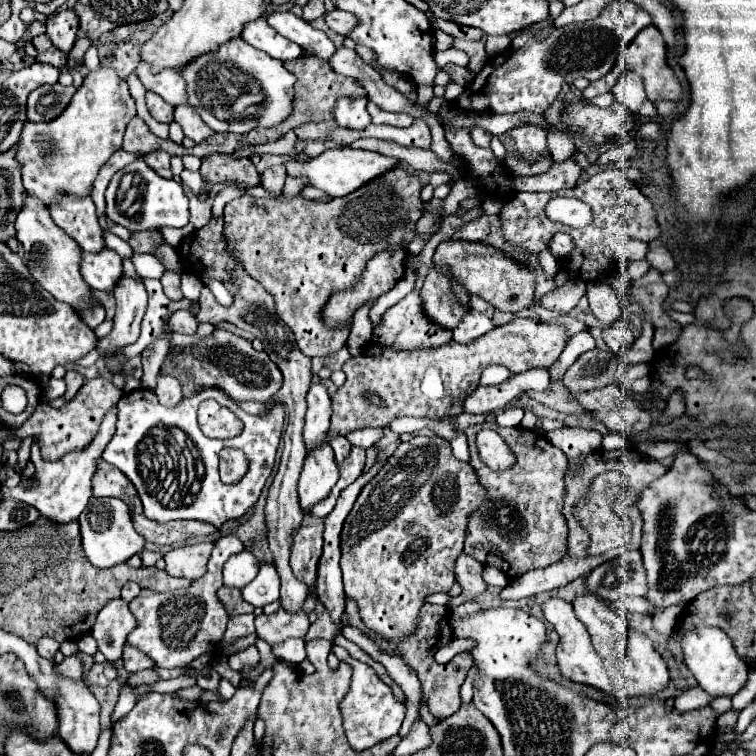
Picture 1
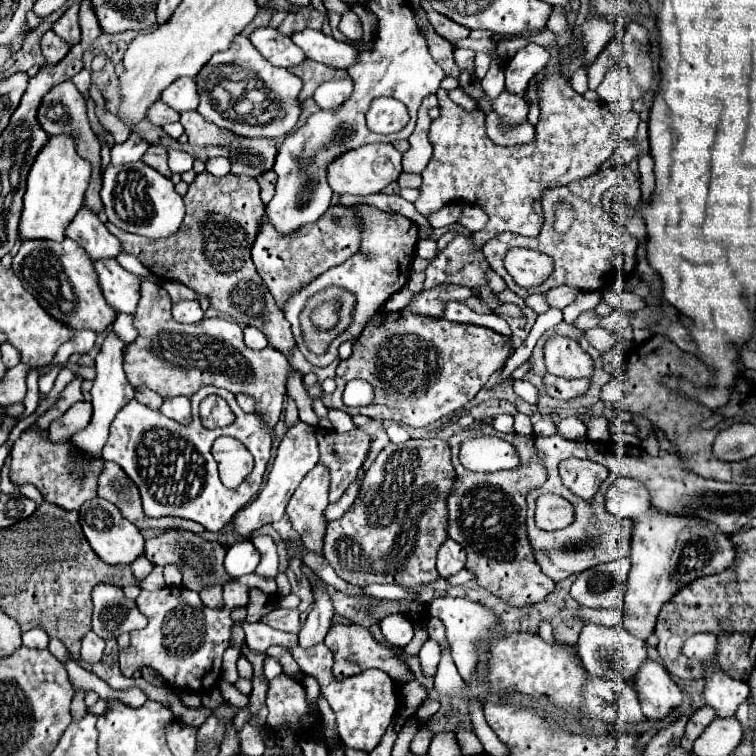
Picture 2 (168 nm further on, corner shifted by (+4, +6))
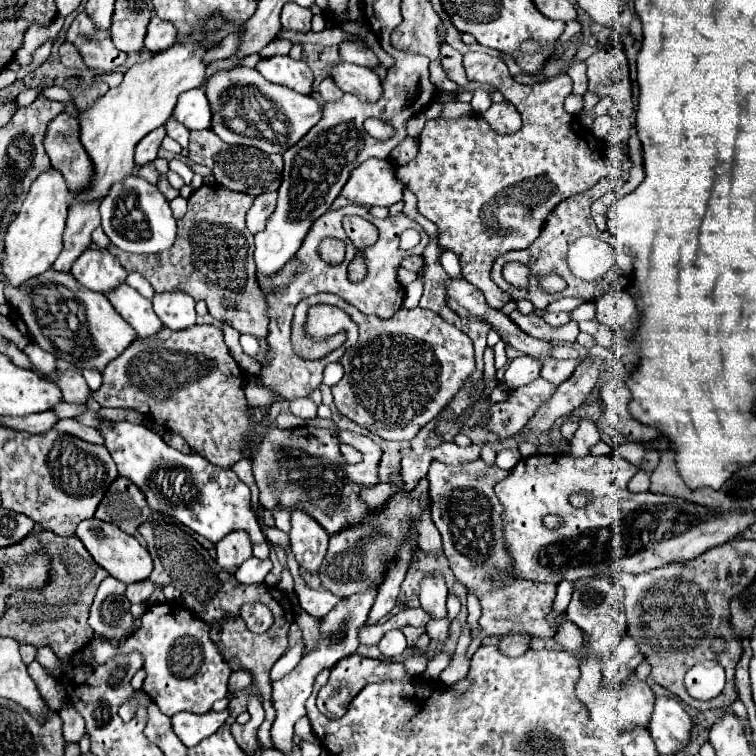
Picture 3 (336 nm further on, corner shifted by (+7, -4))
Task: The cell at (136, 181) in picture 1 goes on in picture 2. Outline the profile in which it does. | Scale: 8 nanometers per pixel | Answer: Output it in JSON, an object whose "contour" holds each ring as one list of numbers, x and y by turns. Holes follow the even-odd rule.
{"contour":[[142,160,122,166,108,164,108,168,104,170,104,184,100,196,108,222,112,222,124,232,142,234,152,240,172,236,184,220,184,200,174,190,172,180,146,166]]}

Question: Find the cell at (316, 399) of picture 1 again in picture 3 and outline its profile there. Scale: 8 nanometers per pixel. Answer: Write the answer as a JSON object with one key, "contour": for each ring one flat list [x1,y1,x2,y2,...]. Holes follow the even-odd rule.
{"contour":[[235,530,235,532,229,532,225,538,221,538,217,544,217,562,223,570,227,572,235,572,237,566,251,558,251,540,247,536,247,532,243,530]]}

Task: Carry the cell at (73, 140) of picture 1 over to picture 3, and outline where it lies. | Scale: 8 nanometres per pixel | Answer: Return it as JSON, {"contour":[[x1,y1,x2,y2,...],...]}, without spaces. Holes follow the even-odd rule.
{"contour":[[49,168,47,172,39,174,39,178,31,184,31,190,5,234,5,260,3,260,3,274,13,286,45,272,59,252,63,250,63,228,67,222,67,208,69,208,71,192,63,180,63,174,57,168]]}

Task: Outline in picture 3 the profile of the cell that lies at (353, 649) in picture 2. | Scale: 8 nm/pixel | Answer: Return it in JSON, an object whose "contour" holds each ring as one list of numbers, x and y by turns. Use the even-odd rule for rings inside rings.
{"contour":[[359,654,345,656,343,660,339,660,339,664,335,664,335,668,331,668,331,676,329,676,327,684,319,690,317,708,327,718,339,718,345,714,347,704,351,702,351,698,355,698,361,692,363,686,367,686,371,682,405,680,405,678,407,678,407,670,403,668,401,662,385,662,385,660,375,660,375,658,367,658,367,656,359,656]]}

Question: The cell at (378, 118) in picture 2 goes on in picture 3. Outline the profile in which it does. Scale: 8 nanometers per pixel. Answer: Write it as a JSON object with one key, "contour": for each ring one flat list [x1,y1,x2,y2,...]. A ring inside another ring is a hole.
{"contour":[[367,118,365,130,375,140,389,140,395,134,395,128,391,128,391,124,387,124,385,120,379,120,379,118]]}

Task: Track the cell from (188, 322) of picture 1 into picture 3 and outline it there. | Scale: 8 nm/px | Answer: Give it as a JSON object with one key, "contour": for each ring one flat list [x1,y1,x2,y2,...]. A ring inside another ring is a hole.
{"contour":[[185,292,155,294,153,310,169,330,187,330,195,326,195,300]]}

